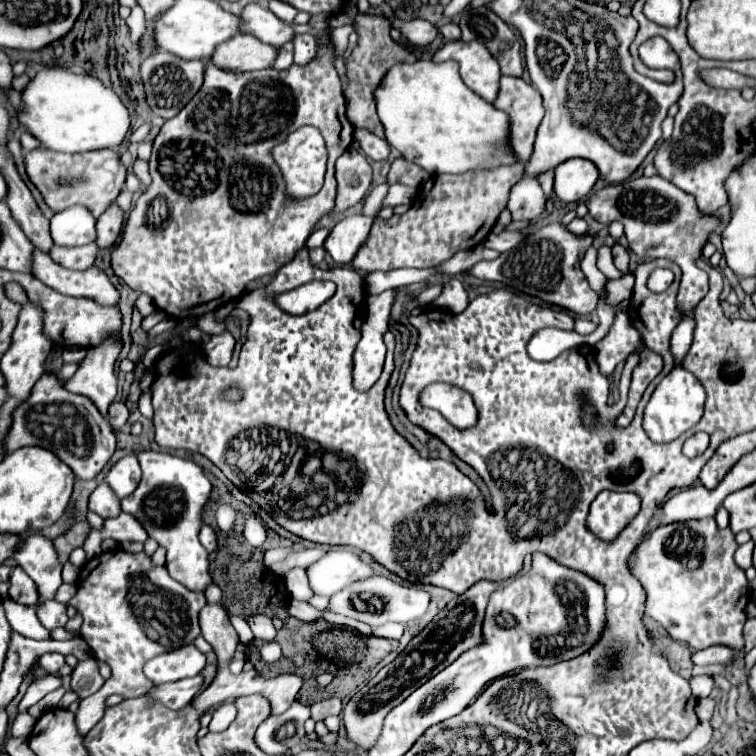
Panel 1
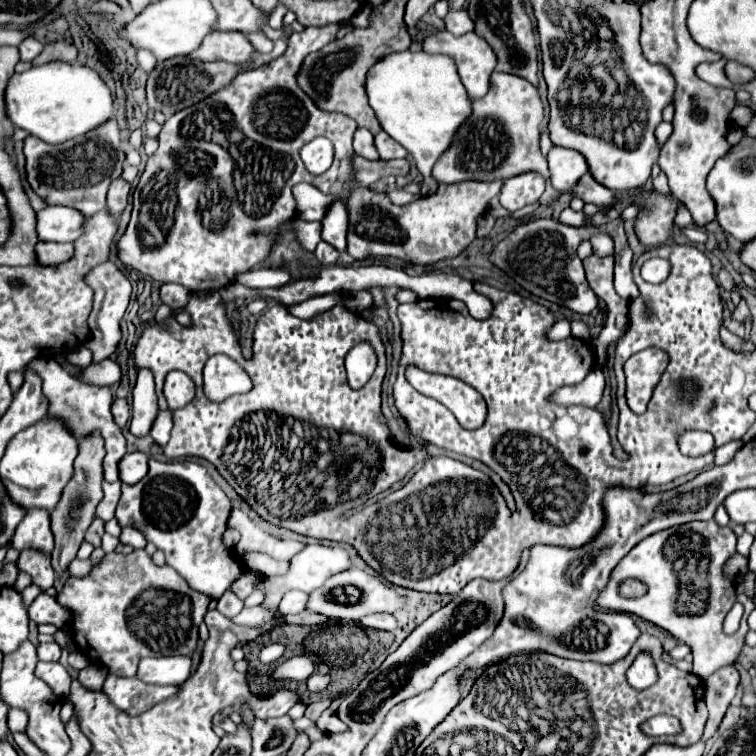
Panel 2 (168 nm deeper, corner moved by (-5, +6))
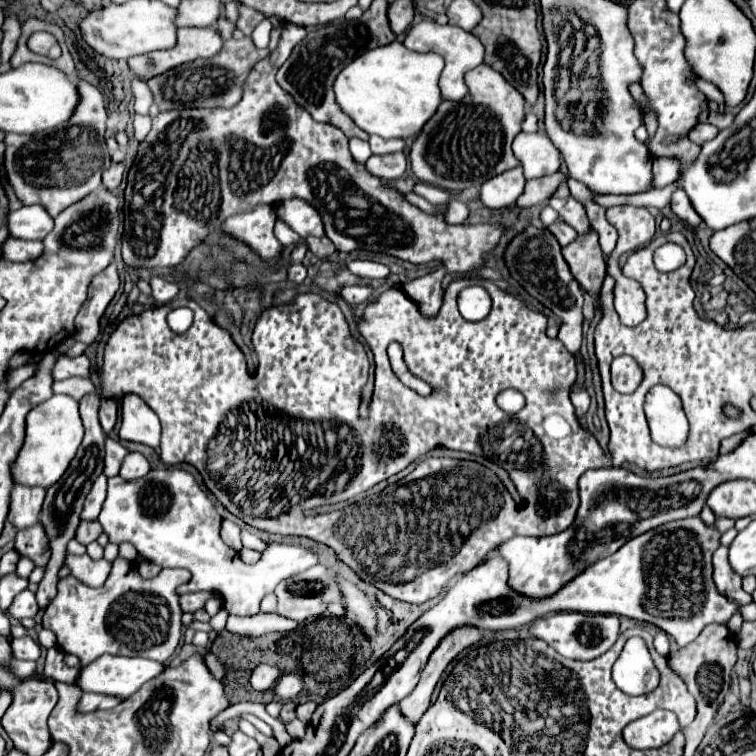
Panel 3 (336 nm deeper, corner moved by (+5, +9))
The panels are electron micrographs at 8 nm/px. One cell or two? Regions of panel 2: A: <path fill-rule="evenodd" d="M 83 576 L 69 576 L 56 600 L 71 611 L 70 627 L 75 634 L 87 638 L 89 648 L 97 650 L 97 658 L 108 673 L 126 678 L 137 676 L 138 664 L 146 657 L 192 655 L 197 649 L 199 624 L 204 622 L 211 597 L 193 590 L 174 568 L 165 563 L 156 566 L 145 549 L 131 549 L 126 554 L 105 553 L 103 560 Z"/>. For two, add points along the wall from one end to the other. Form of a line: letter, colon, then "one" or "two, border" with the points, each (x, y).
A: one

